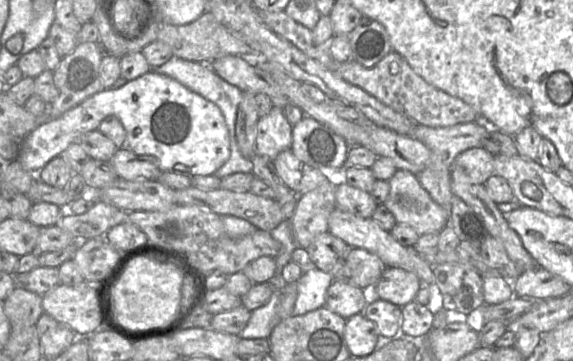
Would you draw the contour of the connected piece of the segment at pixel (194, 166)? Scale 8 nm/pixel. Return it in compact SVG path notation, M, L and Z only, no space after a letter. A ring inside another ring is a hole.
M152 69L119 89L102 89L61 116L43 122L25 137L16 160L26 171L36 176L50 160L77 142L82 134L98 129L102 120L108 116L116 116L121 121L126 131L125 147L137 155L153 157L161 171L182 172L190 176L214 175L230 156L229 132L219 107L175 79Z

